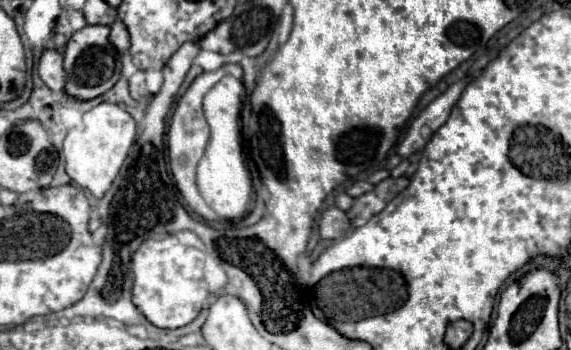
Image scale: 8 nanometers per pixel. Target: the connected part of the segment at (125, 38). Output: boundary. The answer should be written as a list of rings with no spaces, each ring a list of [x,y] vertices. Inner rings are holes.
[[[116,20],[110,26],[110,44],[114,44],[114,48],[118,48],[120,54],[126,54],[130,48],[130,34],[126,32],[126,26],[122,24],[122,20]]]

